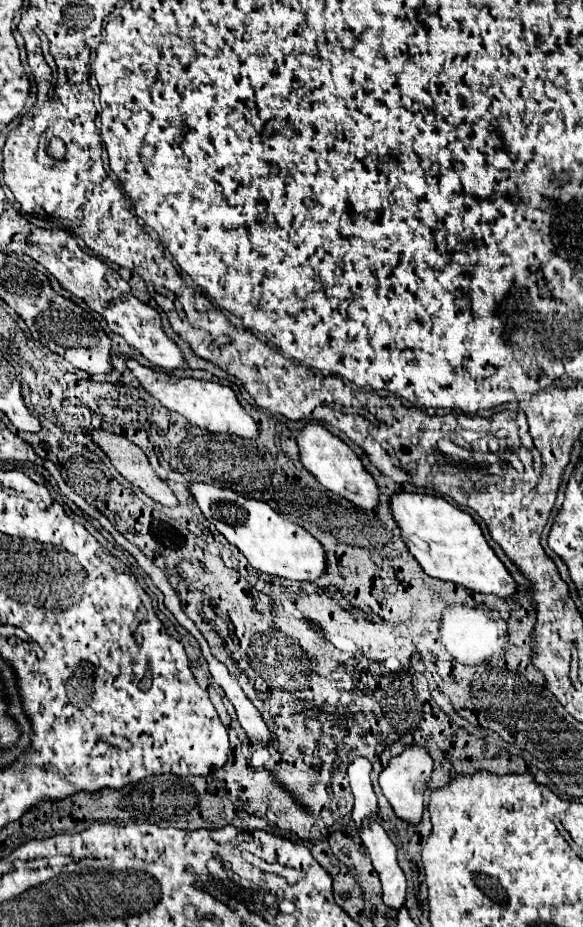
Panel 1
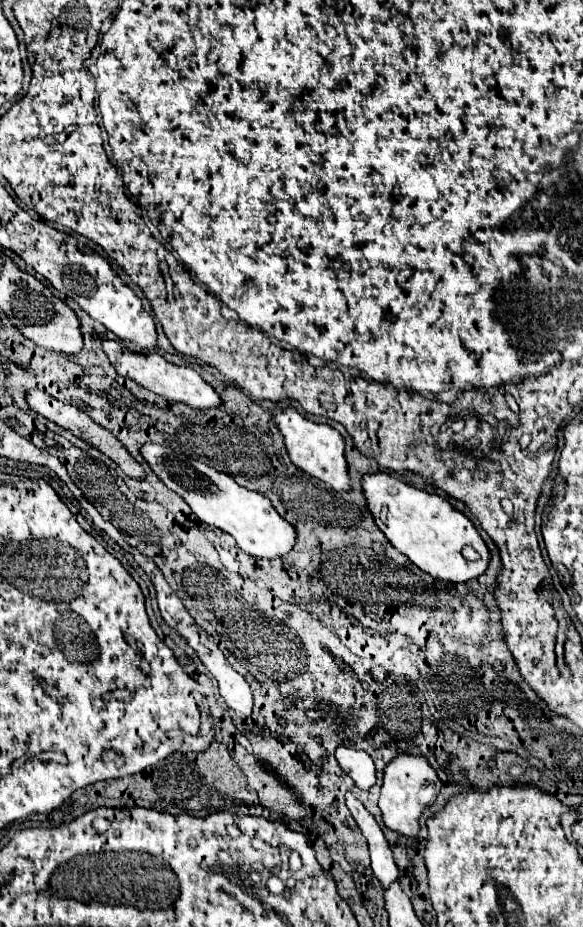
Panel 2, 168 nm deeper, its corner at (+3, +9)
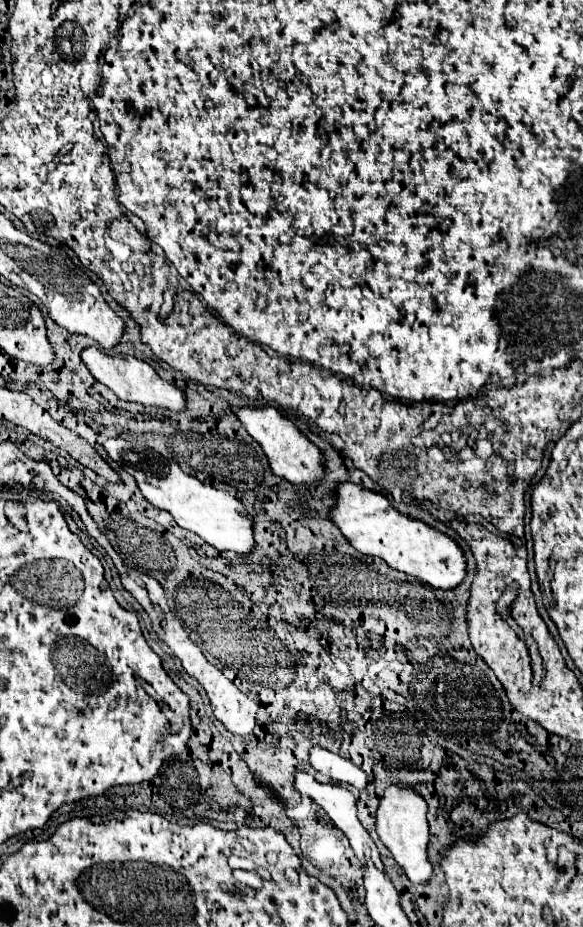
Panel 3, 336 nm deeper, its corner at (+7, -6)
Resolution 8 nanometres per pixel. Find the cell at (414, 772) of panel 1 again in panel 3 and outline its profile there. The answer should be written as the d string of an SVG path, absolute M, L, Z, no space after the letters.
M387 787L377 809L377 833L383 845L391 851L393 859L405 871L413 885L427 883L433 877L433 865L429 861L429 825L427 825L427 803L409 787Z

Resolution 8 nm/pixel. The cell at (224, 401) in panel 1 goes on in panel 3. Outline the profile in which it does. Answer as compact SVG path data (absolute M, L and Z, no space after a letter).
M87 347L81 351L81 359L83 359L85 367L89 369L89 373L99 383L107 385L123 401L133 401L133 403L141 403L141 405L155 405L155 407L171 409L171 411L185 409L183 391L177 389L175 385L167 383L165 379L161 379L149 363L145 363L133 355L107 355L107 353L99 351L97 347Z

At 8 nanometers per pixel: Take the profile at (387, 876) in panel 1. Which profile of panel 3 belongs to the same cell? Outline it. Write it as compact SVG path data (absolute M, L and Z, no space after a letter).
M295 771L295 773L293 773L293 787L295 787L295 791L299 791L301 795L307 795L309 799L313 799L313 801L329 815L329 819L335 823L335 827L341 829L341 831L347 835L347 839L349 839L353 851L355 851L355 853L361 853L361 859L363 859L363 861L365 861L365 855L369 855L369 859L373 859L373 863L377 863L377 867L383 869L383 863L381 863L381 859L379 859L379 851L377 851L373 839L369 837L369 833L365 831L365 827L363 827L363 825L359 823L359 819L357 819L355 797L353 797L353 793L351 793L347 787L331 785L331 783L319 783L313 775L309 775L309 773L305 773L305 771Z

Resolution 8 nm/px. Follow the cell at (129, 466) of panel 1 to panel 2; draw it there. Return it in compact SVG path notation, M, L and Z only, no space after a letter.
M29 390L29 394L27 394L27 404L29 404L29 408L31 410L35 410L35 412L39 412L41 416L45 416L47 420L51 420L51 422L55 422L55 424L59 424L59 426L63 426L63 428L67 428L67 430L71 430L77 438L81 438L81 440L85 440L85 442L89 442L91 446L95 446L97 450L101 450L103 454L107 454L111 460L115 460L115 464L127 474L127 476L131 476L131 478L139 478L139 480L143 480L145 478L145 470L141 468L141 464L129 454L129 450L117 440L117 436L115 434L111 434L111 430L107 430L107 428L103 428L101 424L97 424L95 420L91 420L85 412L81 412L81 410L77 410L75 406L71 406L71 404L65 404L65 402L59 402L59 400L55 400L55 398L51 398L49 394L45 394L45 392L39 392L39 390Z

